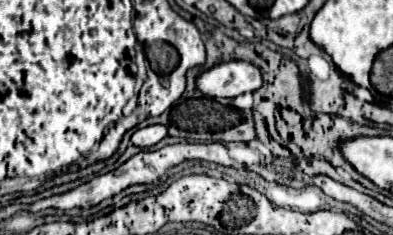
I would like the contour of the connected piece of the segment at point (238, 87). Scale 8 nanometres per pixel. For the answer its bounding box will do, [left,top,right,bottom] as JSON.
[196,60,262,98]

